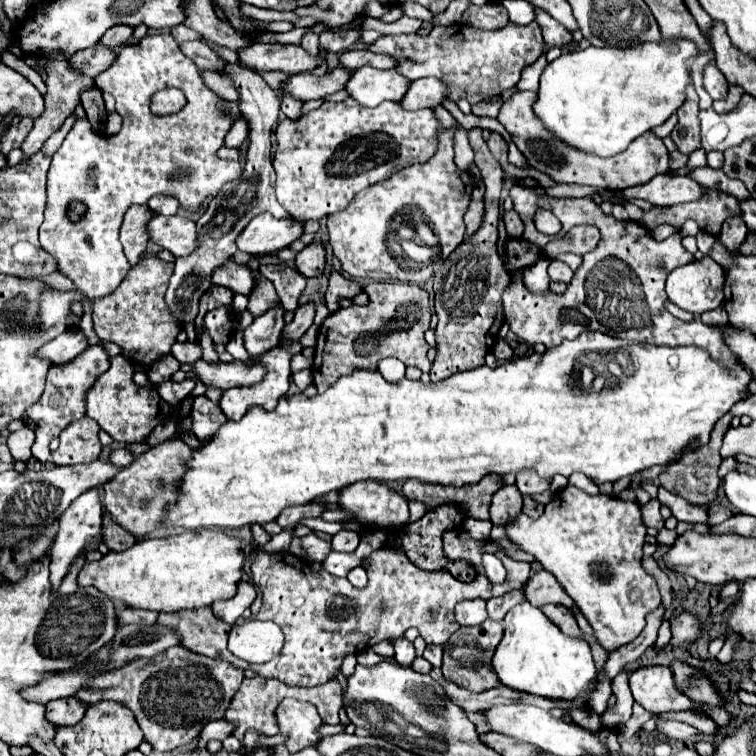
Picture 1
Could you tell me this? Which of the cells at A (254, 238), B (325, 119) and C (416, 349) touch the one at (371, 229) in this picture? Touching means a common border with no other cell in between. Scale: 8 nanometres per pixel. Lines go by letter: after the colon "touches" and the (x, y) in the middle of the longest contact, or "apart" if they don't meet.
A: apart
B: touches (388, 177)
C: touches (384, 281)

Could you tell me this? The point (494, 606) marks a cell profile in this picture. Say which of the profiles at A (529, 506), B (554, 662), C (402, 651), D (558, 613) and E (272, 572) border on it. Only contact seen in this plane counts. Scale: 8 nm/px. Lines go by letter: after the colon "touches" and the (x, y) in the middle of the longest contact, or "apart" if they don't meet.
A: apart
B: touches (512, 607)
C: apart
D: apart
E: touches (504, 594)

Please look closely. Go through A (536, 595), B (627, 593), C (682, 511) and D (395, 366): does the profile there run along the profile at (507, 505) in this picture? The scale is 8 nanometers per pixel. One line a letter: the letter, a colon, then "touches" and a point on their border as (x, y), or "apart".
A: apart
B: touches (513, 521)
C: apart
D: apart

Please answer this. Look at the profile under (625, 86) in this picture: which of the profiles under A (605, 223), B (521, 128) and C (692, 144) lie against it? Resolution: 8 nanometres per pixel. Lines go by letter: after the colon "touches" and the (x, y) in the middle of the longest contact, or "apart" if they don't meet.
A: apart
B: touches (576, 146)
C: touches (685, 97)

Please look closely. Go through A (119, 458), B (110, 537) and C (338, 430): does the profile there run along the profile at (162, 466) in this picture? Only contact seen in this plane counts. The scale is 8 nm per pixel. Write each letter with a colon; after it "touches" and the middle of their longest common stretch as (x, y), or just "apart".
A: touches (128, 466)
B: touches (120, 526)
C: touches (176, 490)

